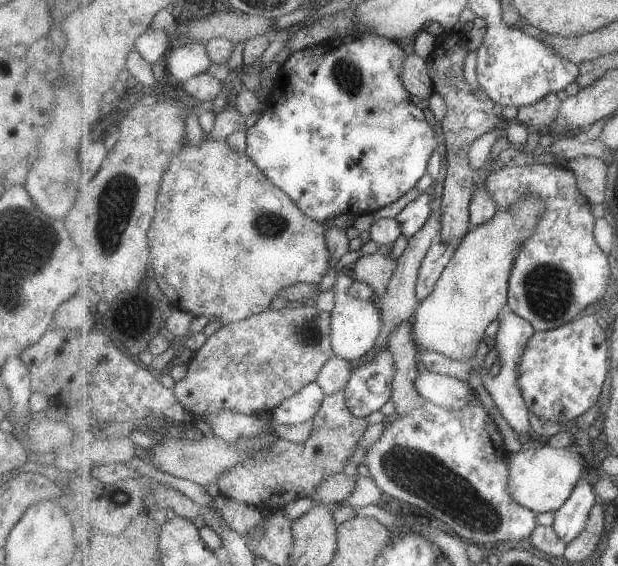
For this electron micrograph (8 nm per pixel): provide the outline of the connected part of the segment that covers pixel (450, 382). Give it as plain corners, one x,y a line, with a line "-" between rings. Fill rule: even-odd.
429,371
419,374
415,379
415,388
426,401
456,409
464,407
474,392
468,383

